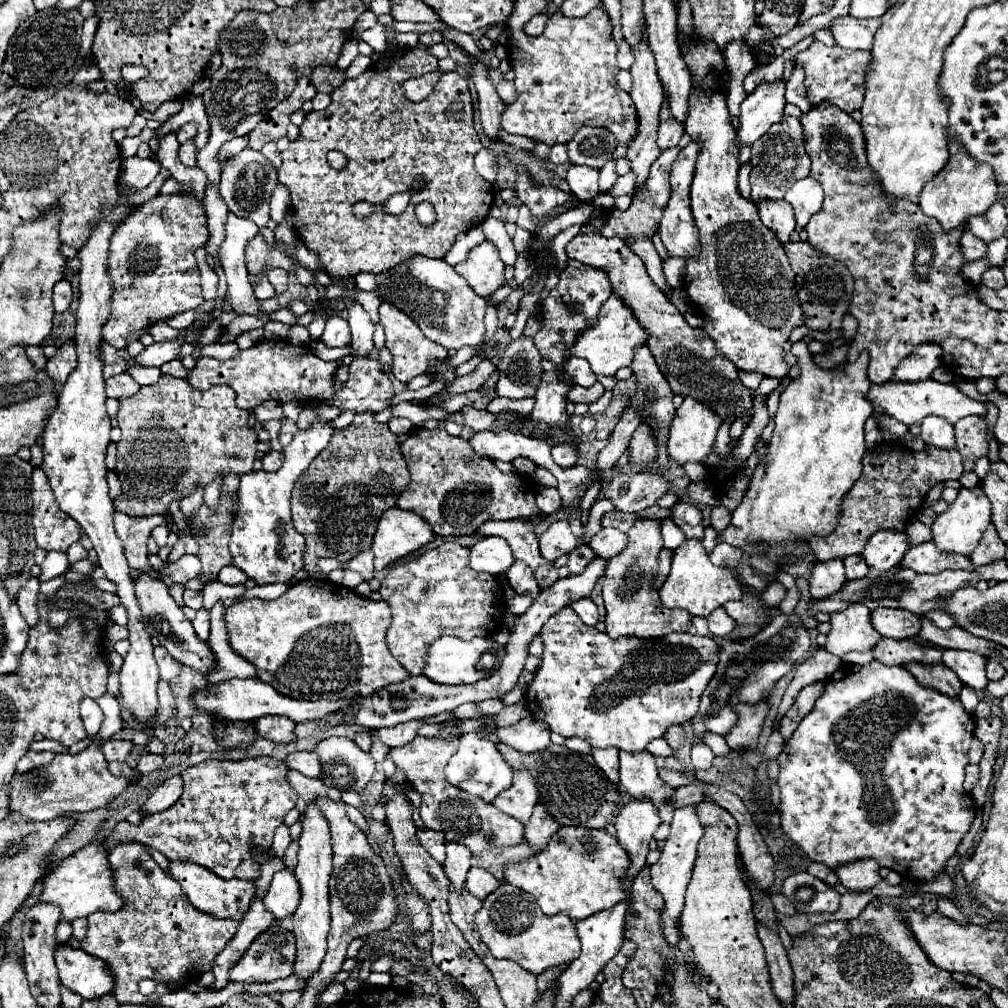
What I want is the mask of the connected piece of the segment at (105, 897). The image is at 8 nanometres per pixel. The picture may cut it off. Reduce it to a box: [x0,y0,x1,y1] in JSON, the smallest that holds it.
[38,843,122,921]

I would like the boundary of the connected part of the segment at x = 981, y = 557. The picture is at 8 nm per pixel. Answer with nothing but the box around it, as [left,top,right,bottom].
[970,525,1006,565]

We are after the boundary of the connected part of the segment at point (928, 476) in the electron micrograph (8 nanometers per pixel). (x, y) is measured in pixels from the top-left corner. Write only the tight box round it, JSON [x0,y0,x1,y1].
[808,443,962,561]

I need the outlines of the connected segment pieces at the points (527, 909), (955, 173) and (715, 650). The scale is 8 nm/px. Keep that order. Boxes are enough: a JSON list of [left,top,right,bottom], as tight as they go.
[[474,883,580,975],[920,141,996,231],[526,607,720,751]]

